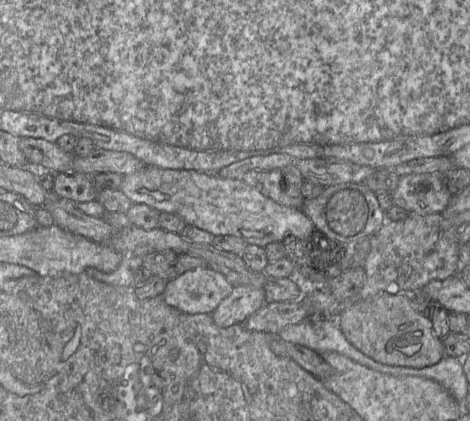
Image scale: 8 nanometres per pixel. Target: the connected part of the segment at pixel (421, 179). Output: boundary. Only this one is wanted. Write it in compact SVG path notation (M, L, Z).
M441 173L401 176L393 192L394 205L409 214L418 215L442 213L451 198L452 194L443 184Z

